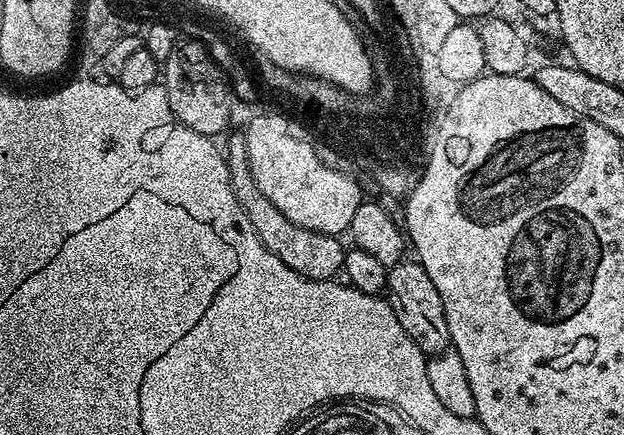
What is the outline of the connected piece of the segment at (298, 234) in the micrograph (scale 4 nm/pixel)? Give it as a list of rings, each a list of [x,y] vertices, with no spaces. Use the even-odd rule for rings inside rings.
[[[236,133],[228,141],[227,147],[225,143],[225,158],[231,174],[233,197],[237,197],[237,205],[241,205],[245,217],[249,217],[257,237],[261,237],[261,245],[265,245],[265,249],[269,249],[273,257],[285,261],[285,265],[289,265],[293,273],[301,273],[301,277],[334,280],[338,276],[335,274],[343,271],[345,247],[339,244],[340,240],[333,235],[317,233],[313,229],[301,229],[301,225],[293,225],[293,221],[289,221],[273,205],[273,201],[269,201],[269,197],[265,197],[261,189],[257,189],[257,183],[253,181],[253,175],[247,168],[247,150],[242,134]]]

